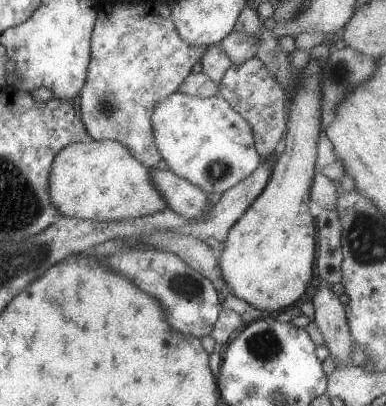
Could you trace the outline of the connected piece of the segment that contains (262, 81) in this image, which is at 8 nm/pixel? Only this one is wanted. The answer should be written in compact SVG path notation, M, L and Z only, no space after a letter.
M257 55L250 57L242 64L232 64L222 76L219 93L250 124L255 139L255 148L262 161L273 157L278 141L284 137L287 127L286 111L288 111L290 94L280 85L276 76L270 72Z

